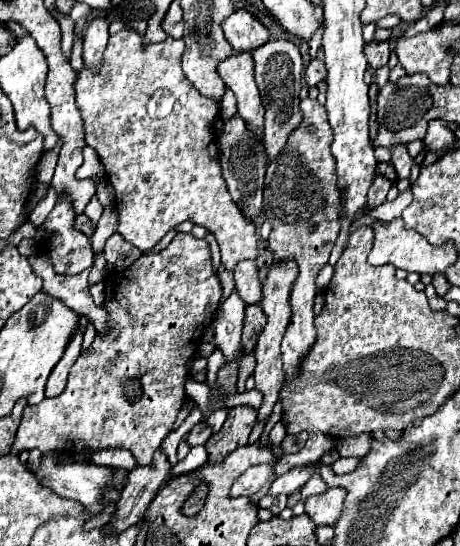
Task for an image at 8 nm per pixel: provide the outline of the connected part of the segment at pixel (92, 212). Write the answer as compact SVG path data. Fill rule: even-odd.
M93 196L93 198L91 198L91 202L89 202L89 204L87 204L87 208L85 208L85 214L87 214L87 218L91 220L91 224L95 226L95 224L97 224L97 220L101 218L101 214L103 214L103 206L99 204L97 196Z

